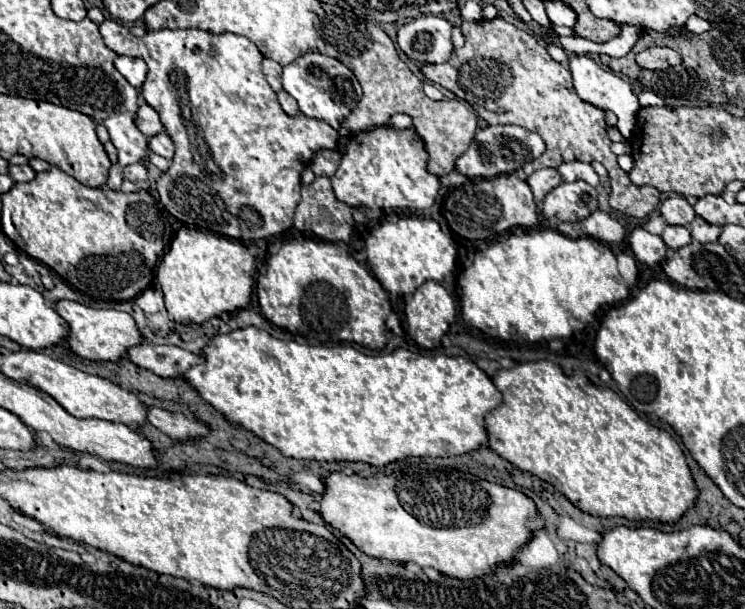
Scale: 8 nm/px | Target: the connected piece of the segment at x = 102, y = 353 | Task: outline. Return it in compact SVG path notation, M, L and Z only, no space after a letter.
M71 300L57 302L55 310L61 314L61 318L69 324L69 336L67 342L75 354L87 360L105 360L105 362L119 362L123 356L127 356L127 350L131 346L141 344L145 338L139 332L135 320L127 312L119 310L95 310Z

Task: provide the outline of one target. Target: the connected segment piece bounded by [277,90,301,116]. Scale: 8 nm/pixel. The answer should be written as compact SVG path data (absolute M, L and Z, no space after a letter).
M281 90L281 94L277 94L277 96L279 96L281 108L283 108L289 116L299 116L299 114L301 114L301 112L299 112L299 106L297 106L297 100L291 98L289 94L285 94L285 90Z

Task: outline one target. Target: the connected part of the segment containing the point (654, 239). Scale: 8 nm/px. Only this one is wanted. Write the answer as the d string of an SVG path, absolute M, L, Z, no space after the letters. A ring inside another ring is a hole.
M635 228L629 236L629 244L631 244L631 250L635 254L635 258L647 266L653 266L657 262L661 262L665 256L667 256L667 246L663 242L661 236L657 234L651 234L643 228Z

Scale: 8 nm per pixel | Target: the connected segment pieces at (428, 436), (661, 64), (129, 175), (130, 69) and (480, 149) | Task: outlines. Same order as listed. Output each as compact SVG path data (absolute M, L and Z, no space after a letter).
M255 326L239 328L229 334L217 334L203 350L207 362L203 366L193 366L189 374L185 374L185 380L201 394L205 402L215 406L219 412L225 414L229 422L235 422L265 442L273 444L283 456L301 458L301 460L317 460L317 462L367 462L375 468L383 468L391 462L409 458L409 456L431 456L431 458L449 458L449 456L463 456L467 452L473 452L481 448L487 442L487 430L485 430L485 416L499 408L503 402L501 392L495 388L493 380L469 358L463 356L421 356L417 352L409 350L395 350L395 352L378 356L367 355L355 350L349 343L336 344L334 346L303 346L293 340L285 342L269 336L265 330L259 330Z
M647 48L637 54L637 62L641 68L649 70L665 70L669 66L675 66L681 62L679 54L671 48Z
M129 164L123 168L123 178L131 182L145 182L147 180L147 168L143 164Z
M119 56L115 60L115 68L123 74L123 78L133 86L133 88L141 88L141 84L145 82L147 76L147 64L141 58L129 58L129 56Z
M487 126L487 128L479 128L469 148L461 156L457 156L455 170L467 178L493 178L499 174L511 174L519 170L525 162L539 158L543 152L545 152L545 142L535 132L529 132L521 126Z

